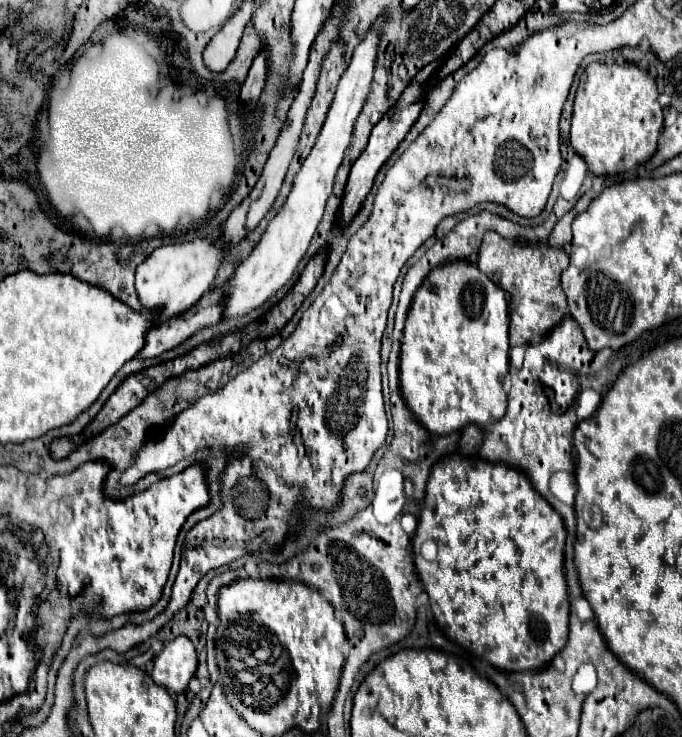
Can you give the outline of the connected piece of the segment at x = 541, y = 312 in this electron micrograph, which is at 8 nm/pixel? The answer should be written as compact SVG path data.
M487 231L479 249L477 265L489 279L511 295L511 347L523 345L535 335L547 333L567 315L567 297L561 287L561 273L569 265L569 255L563 247L551 247L549 243L523 245L513 239L505 239L495 231Z

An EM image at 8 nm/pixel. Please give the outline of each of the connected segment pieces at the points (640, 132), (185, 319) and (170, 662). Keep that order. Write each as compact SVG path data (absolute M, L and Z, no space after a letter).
M591 63L581 75L571 119L571 145L585 157L593 175L615 175L647 163L657 151L663 131L659 87L647 69L635 63Z
M223 287L205 293L199 303L179 317L169 319L161 327L153 327L145 335L145 345L139 351L139 359L155 359L165 351L171 351L185 343L193 333L203 327L211 327L221 319Z
M175 637L163 645L163 651L155 657L151 679L165 687L169 693L185 691L189 679L197 669L195 645L187 637Z

